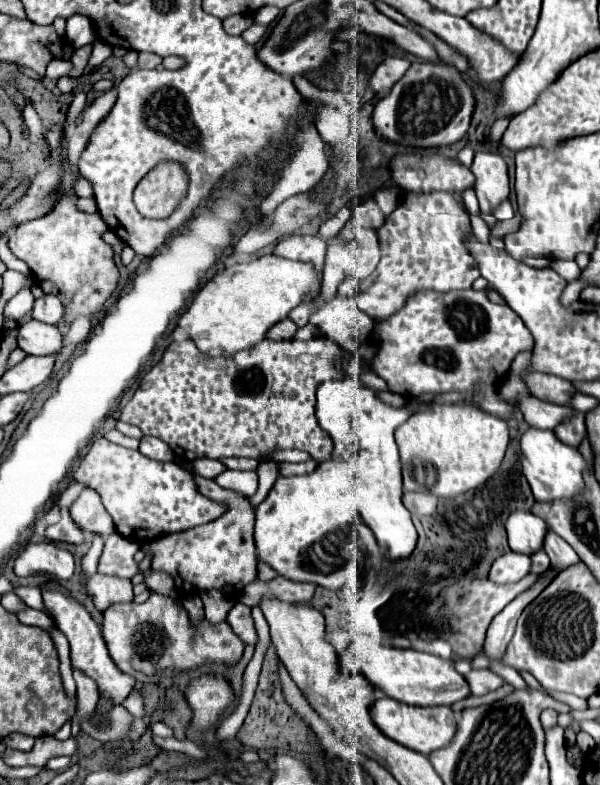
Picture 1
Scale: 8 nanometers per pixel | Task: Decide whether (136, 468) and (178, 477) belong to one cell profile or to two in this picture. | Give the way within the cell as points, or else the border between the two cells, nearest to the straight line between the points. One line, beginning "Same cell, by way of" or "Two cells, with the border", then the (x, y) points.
Same cell, by way of (166, 475), (175, 470)

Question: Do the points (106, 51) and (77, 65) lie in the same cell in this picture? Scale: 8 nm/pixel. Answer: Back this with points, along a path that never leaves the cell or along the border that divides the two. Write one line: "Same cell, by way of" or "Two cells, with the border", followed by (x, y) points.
Two cells, with the border (83, 74), (83, 69), (86, 67), (93, 50), (92, 42)

